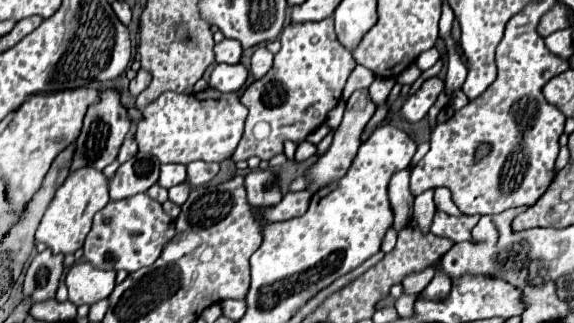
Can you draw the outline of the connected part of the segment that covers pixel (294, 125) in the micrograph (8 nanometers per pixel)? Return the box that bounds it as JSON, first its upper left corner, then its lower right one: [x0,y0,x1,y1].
[233,17,355,163]

